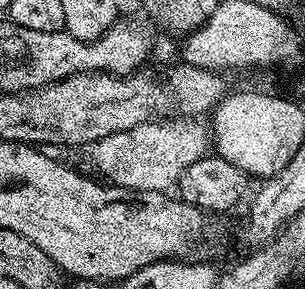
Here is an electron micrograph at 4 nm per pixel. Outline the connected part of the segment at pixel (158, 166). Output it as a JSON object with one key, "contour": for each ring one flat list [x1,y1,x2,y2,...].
{"contour":[[153,119,138,127,130,127,124,131,106,135,100,141,93,141,90,145,92,165,101,173,99,176,105,182,114,185,159,193,171,190,187,167,209,152,210,137,205,126,203,129,200,123,196,119]]}

